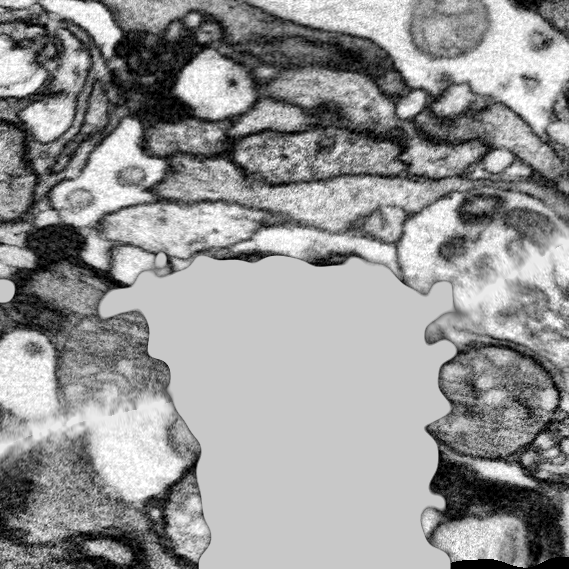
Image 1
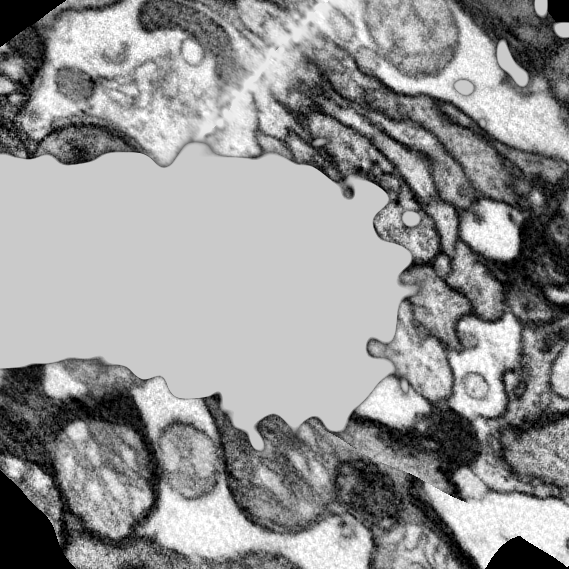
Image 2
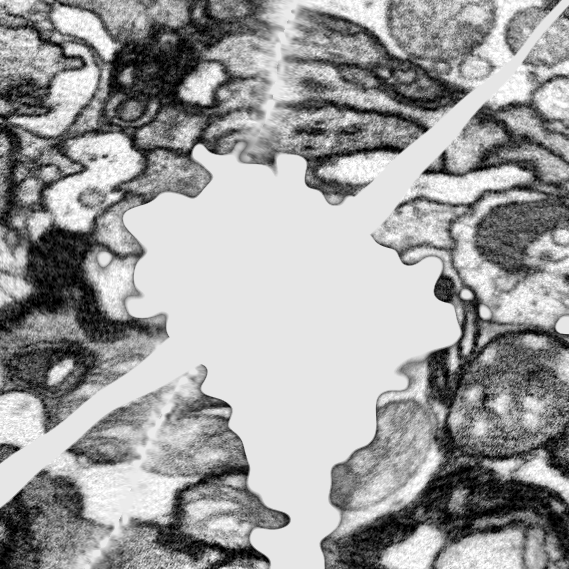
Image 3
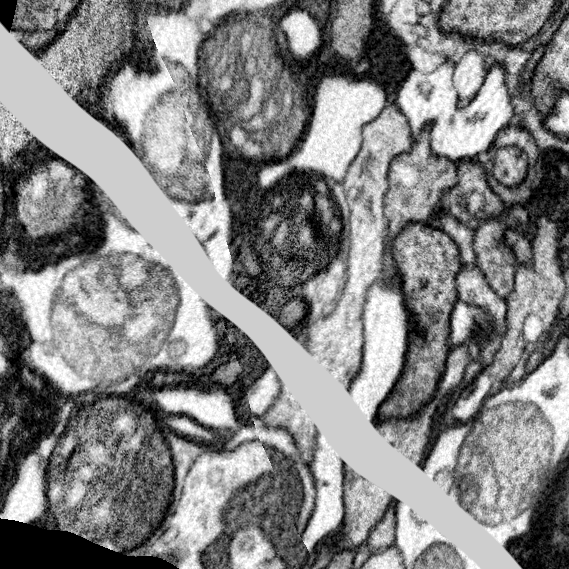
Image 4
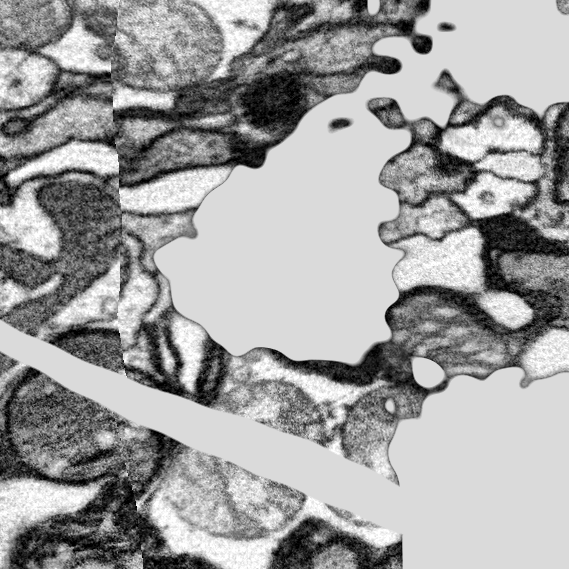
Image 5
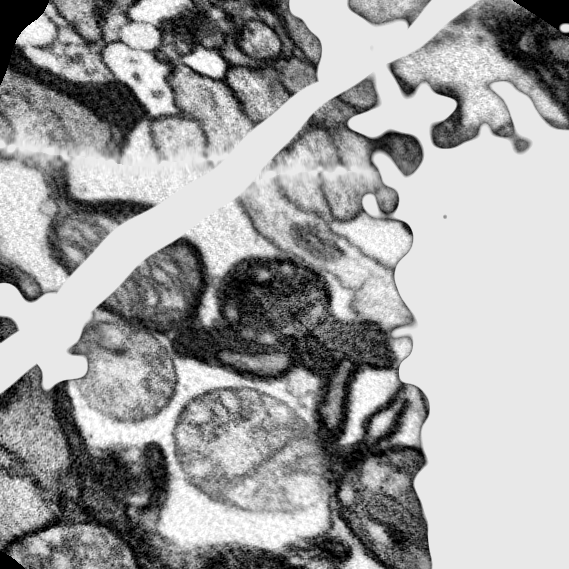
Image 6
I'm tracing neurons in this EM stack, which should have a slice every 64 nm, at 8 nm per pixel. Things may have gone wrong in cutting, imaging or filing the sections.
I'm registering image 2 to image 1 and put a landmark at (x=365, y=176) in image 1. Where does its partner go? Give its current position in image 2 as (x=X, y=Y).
(x=333, y=165)

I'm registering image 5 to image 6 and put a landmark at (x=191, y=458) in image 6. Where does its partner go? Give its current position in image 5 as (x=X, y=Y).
(x=279, y=518)

